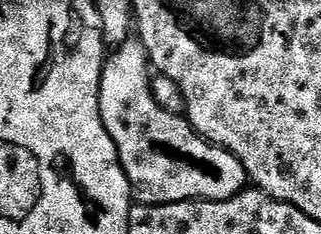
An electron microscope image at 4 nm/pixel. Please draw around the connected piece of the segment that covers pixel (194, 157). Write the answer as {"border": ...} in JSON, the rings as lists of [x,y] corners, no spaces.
{"border":[[[128,37],[106,56],[99,112],[131,182],[132,200],[156,207],[195,199],[225,201],[239,194],[249,183],[241,161],[224,147],[202,139],[182,114],[174,115],[159,106],[152,93],[152,80],[147,50],[138,38]]]}

